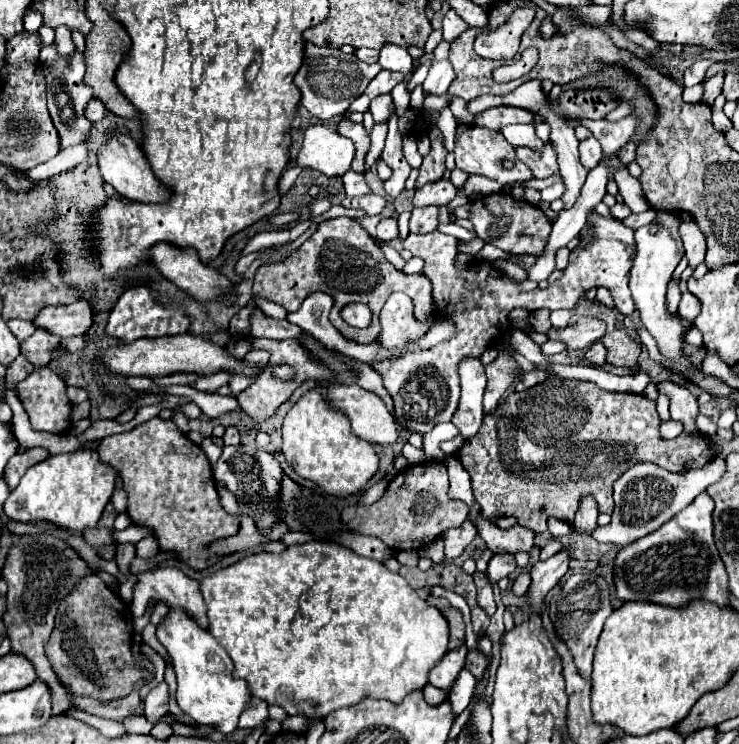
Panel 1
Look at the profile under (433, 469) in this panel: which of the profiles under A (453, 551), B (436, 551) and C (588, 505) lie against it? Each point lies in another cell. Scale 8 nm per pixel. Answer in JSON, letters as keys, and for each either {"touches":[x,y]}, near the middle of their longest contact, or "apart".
{"A":{"touches":[454,527]},"B":{"touches":[428,544]},"C":"apart"}

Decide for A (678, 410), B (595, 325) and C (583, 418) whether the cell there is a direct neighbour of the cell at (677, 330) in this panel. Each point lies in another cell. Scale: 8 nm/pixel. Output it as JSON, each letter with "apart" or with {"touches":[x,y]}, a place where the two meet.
{"A":{"touches":[681,383]},"B":"apart","C":"apart"}

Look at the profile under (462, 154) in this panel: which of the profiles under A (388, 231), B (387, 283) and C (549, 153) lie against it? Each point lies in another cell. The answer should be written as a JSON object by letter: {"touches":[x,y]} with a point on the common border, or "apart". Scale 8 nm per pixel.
{"A":"apart","B":"apart","C":{"touches":[523,162]}}

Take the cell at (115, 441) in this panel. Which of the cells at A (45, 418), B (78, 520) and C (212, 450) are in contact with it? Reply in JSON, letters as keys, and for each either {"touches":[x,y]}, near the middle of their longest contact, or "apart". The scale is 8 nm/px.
{"A":"apart","B":{"touches":[107,463]},"C":{"touches":[205,455]}}

